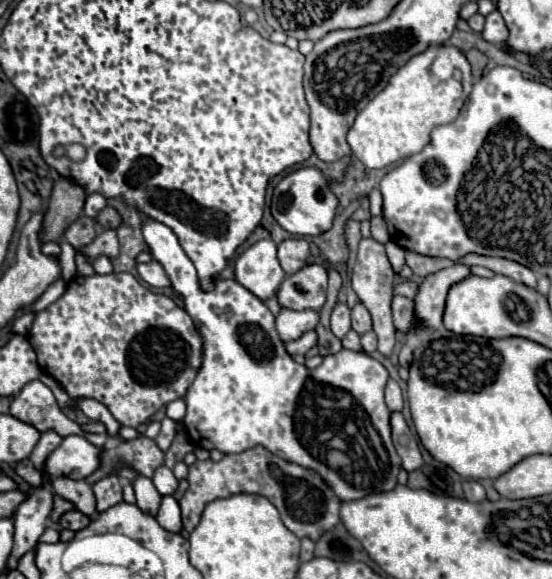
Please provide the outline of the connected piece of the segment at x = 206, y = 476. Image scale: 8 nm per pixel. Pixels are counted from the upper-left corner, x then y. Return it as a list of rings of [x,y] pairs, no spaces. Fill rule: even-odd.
[[[257,446],[241,454],[229,454],[223,456],[221,462],[195,462],[193,472],[189,466],[189,490],[179,500],[181,514],[183,514],[183,530],[191,532],[203,514],[203,508],[217,500],[217,498],[229,498],[233,494],[245,492],[245,494],[259,494],[265,496],[277,510],[283,520],[283,524],[299,538],[311,538],[317,540],[325,530],[333,526],[333,522],[339,522],[339,506],[341,500],[335,496],[335,492],[321,480],[321,476],[315,476],[313,470],[301,468],[293,462],[287,462],[275,454],[271,454],[267,448]]]

